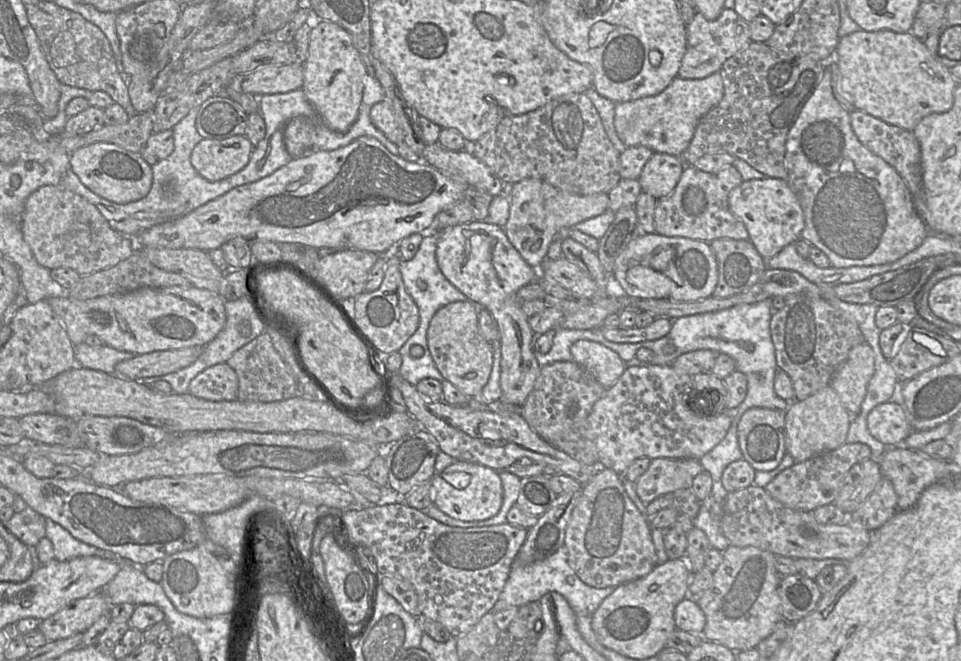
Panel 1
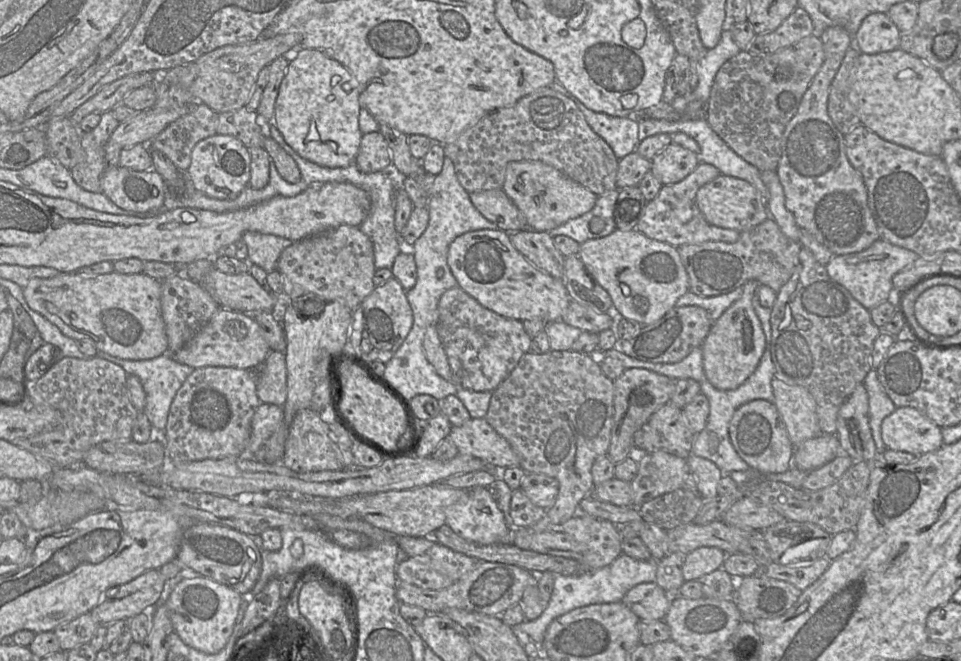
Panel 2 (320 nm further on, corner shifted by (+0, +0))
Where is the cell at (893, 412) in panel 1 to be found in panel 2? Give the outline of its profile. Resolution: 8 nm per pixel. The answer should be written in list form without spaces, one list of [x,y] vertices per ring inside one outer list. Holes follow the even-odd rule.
[[[897,407],[881,423],[881,436],[887,449],[917,457],[943,446],[942,429],[912,407]]]

